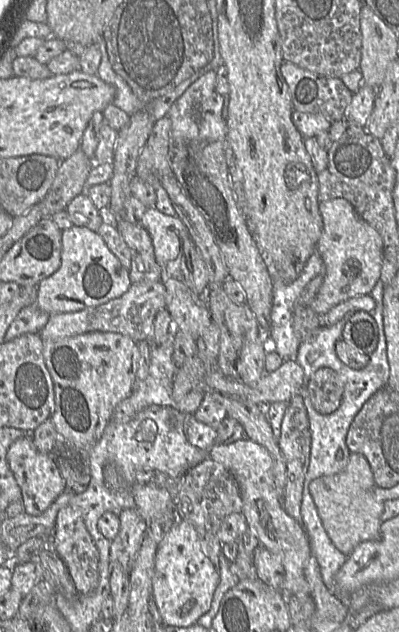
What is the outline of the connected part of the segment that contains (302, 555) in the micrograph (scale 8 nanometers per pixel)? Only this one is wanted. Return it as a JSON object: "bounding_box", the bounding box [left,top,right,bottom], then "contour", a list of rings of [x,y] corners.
{"bounding_box":[209,438,312,595],"contour":[[[244,438],[229,444],[215,444],[209,458],[221,463],[238,483],[242,497],[241,513],[247,526],[256,533],[261,546],[281,555],[285,569],[283,595],[309,595],[310,588],[304,576],[304,569],[312,553],[310,540],[303,525],[283,508],[275,484],[270,453],[262,445]]]}

